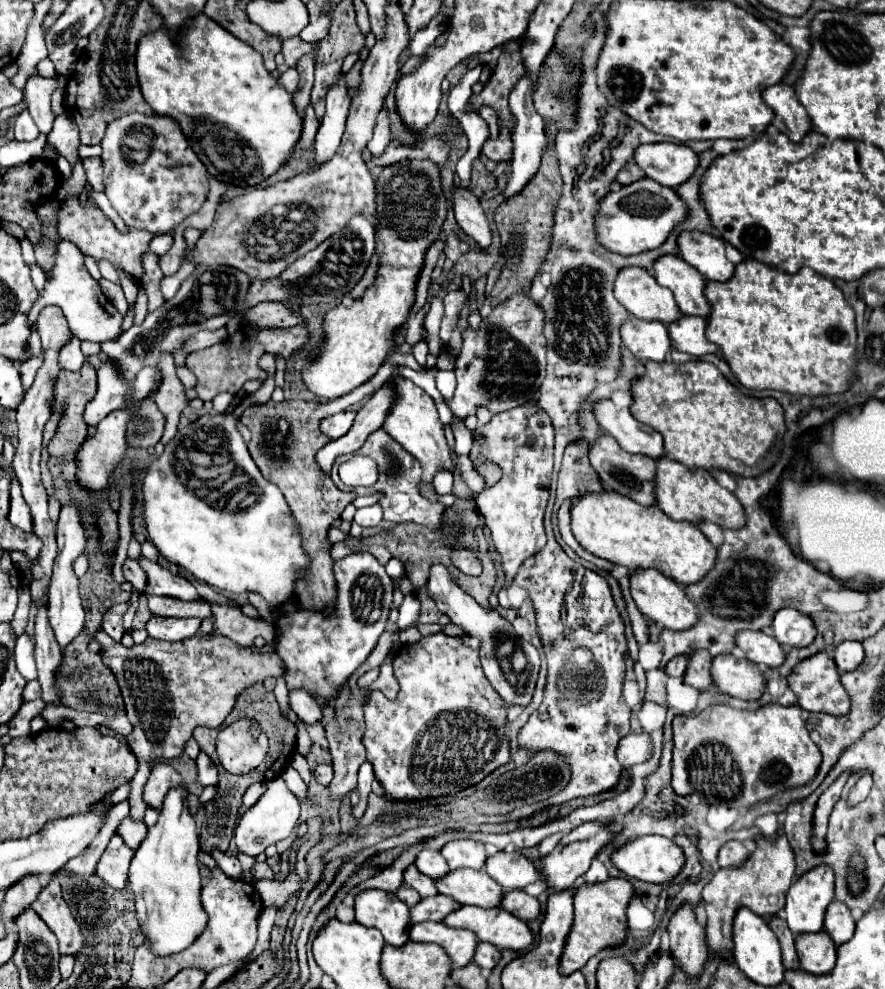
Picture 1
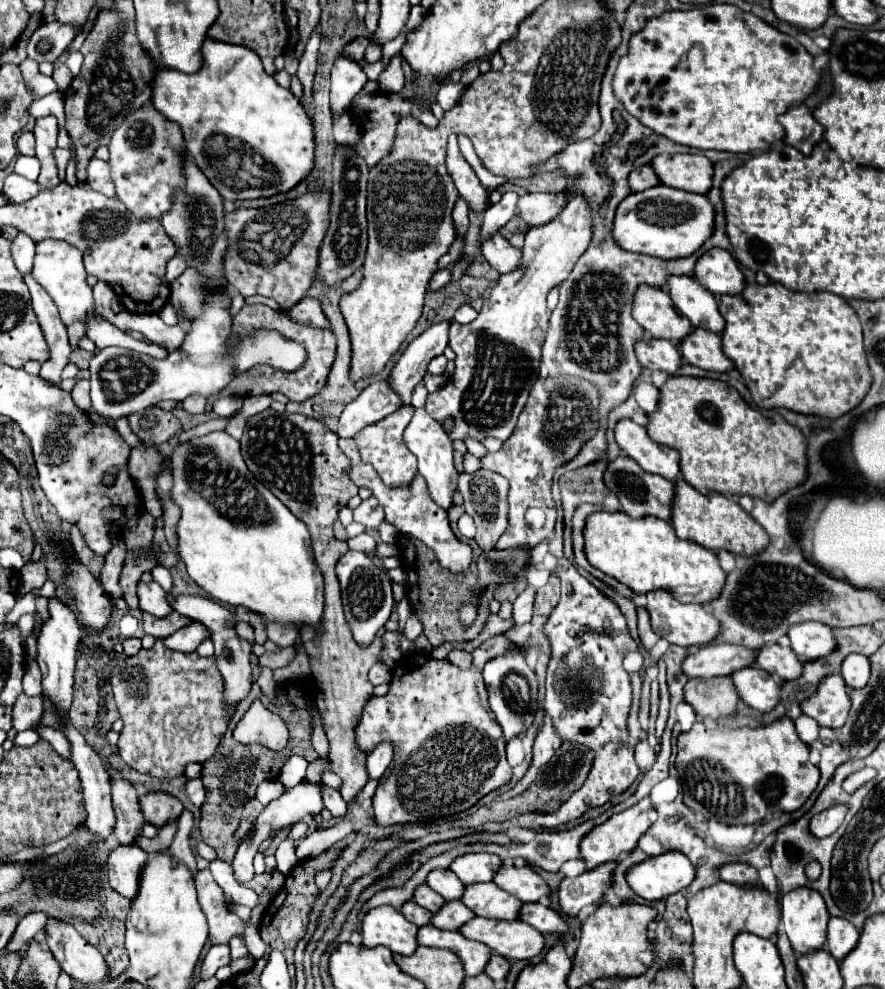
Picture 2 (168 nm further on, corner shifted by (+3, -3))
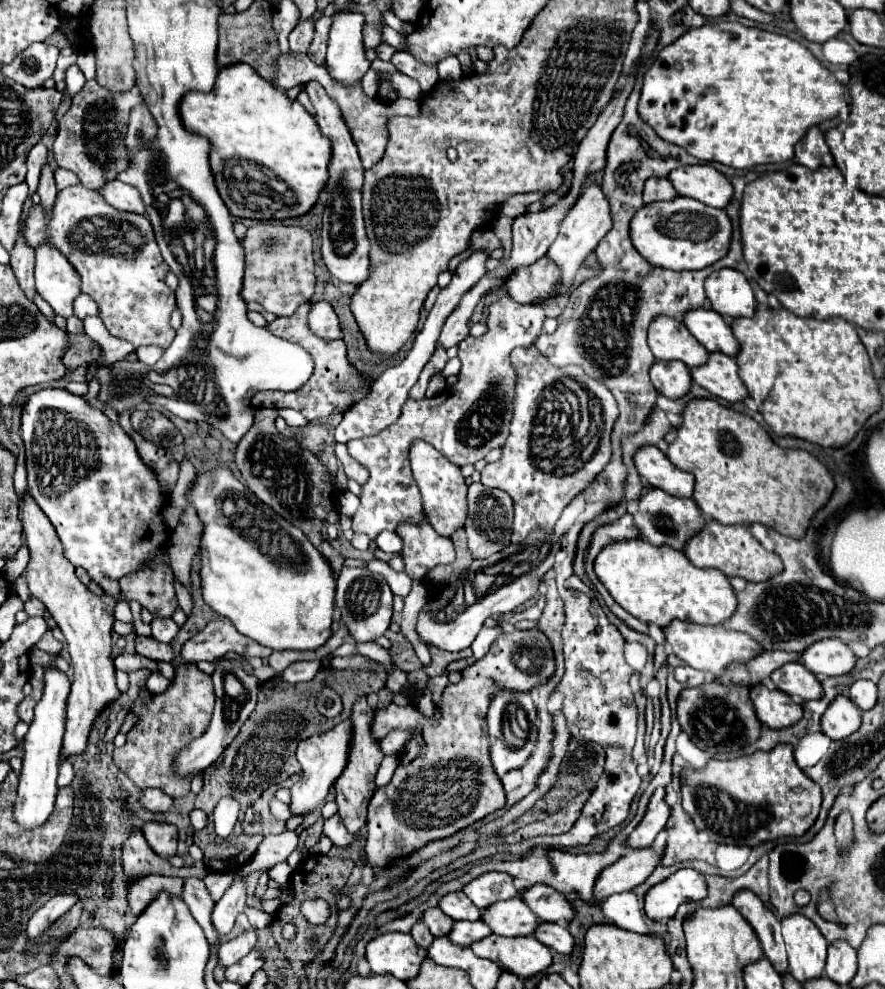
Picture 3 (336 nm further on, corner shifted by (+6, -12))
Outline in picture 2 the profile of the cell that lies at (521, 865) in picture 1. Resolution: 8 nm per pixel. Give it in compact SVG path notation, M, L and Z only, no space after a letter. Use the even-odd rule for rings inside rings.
M501 865L493 877L493 883L523 903L533 903L549 895L547 883L527 865L525 867Z

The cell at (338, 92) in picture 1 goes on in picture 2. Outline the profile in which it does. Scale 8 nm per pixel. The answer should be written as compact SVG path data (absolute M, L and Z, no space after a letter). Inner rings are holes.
M337 57L331 69L331 115L333 119L349 111L353 97L363 89L367 77L363 69L345 57Z

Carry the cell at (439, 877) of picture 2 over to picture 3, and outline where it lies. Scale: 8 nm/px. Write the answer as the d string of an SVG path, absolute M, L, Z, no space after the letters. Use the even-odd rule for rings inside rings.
M452 892L450 896L444 896L440 900L440 910L450 916L452 920L470 920L476 922L480 918L478 908L470 904L470 900L464 896L464 892Z

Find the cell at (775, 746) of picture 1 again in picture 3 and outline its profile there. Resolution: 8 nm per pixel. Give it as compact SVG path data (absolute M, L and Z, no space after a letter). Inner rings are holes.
M780 744L778 748L774 748L774 752L754 752L752 756L742 756L742 758L734 758L734 760L710 760L706 764L706 768L702 770L696 770L696 772L684 772L682 774L682 806L684 810L688 812L688 816L694 820L696 828L698 830L704 830L708 834L708 838L712 842L718 842L718 844L736 844L736 846L748 846L748 848L756 848L758 844L764 844L764 842L772 842L772 840L778 840L778 838L784 838L784 836L804 836L816 822L818 818L818 812L820 812L820 788L818 784L814 784L796 764L794 760L794 754L792 754L792 748L790 744Z

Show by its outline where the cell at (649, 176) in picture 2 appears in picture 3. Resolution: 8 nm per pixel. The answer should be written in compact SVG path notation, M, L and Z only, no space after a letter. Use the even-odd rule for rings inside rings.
M650 178L644 188L644 204L660 202L660 200L674 200L678 192L674 190L668 178Z

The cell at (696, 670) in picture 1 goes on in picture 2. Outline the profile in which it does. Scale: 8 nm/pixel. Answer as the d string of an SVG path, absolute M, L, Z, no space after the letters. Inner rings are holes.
M729 677L689 679L685 685L685 701L703 717L723 717L735 713L739 695Z

